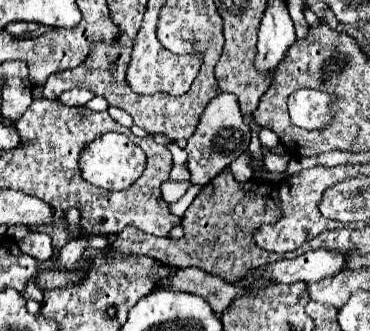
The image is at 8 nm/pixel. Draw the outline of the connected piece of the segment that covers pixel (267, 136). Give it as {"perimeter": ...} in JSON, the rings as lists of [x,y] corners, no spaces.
{"perimeter":[[[260,130],[260,142],[262,142],[262,146],[266,146],[268,150],[276,150],[278,146],[280,146],[280,138],[276,136],[276,132],[272,132],[272,130]]]}

